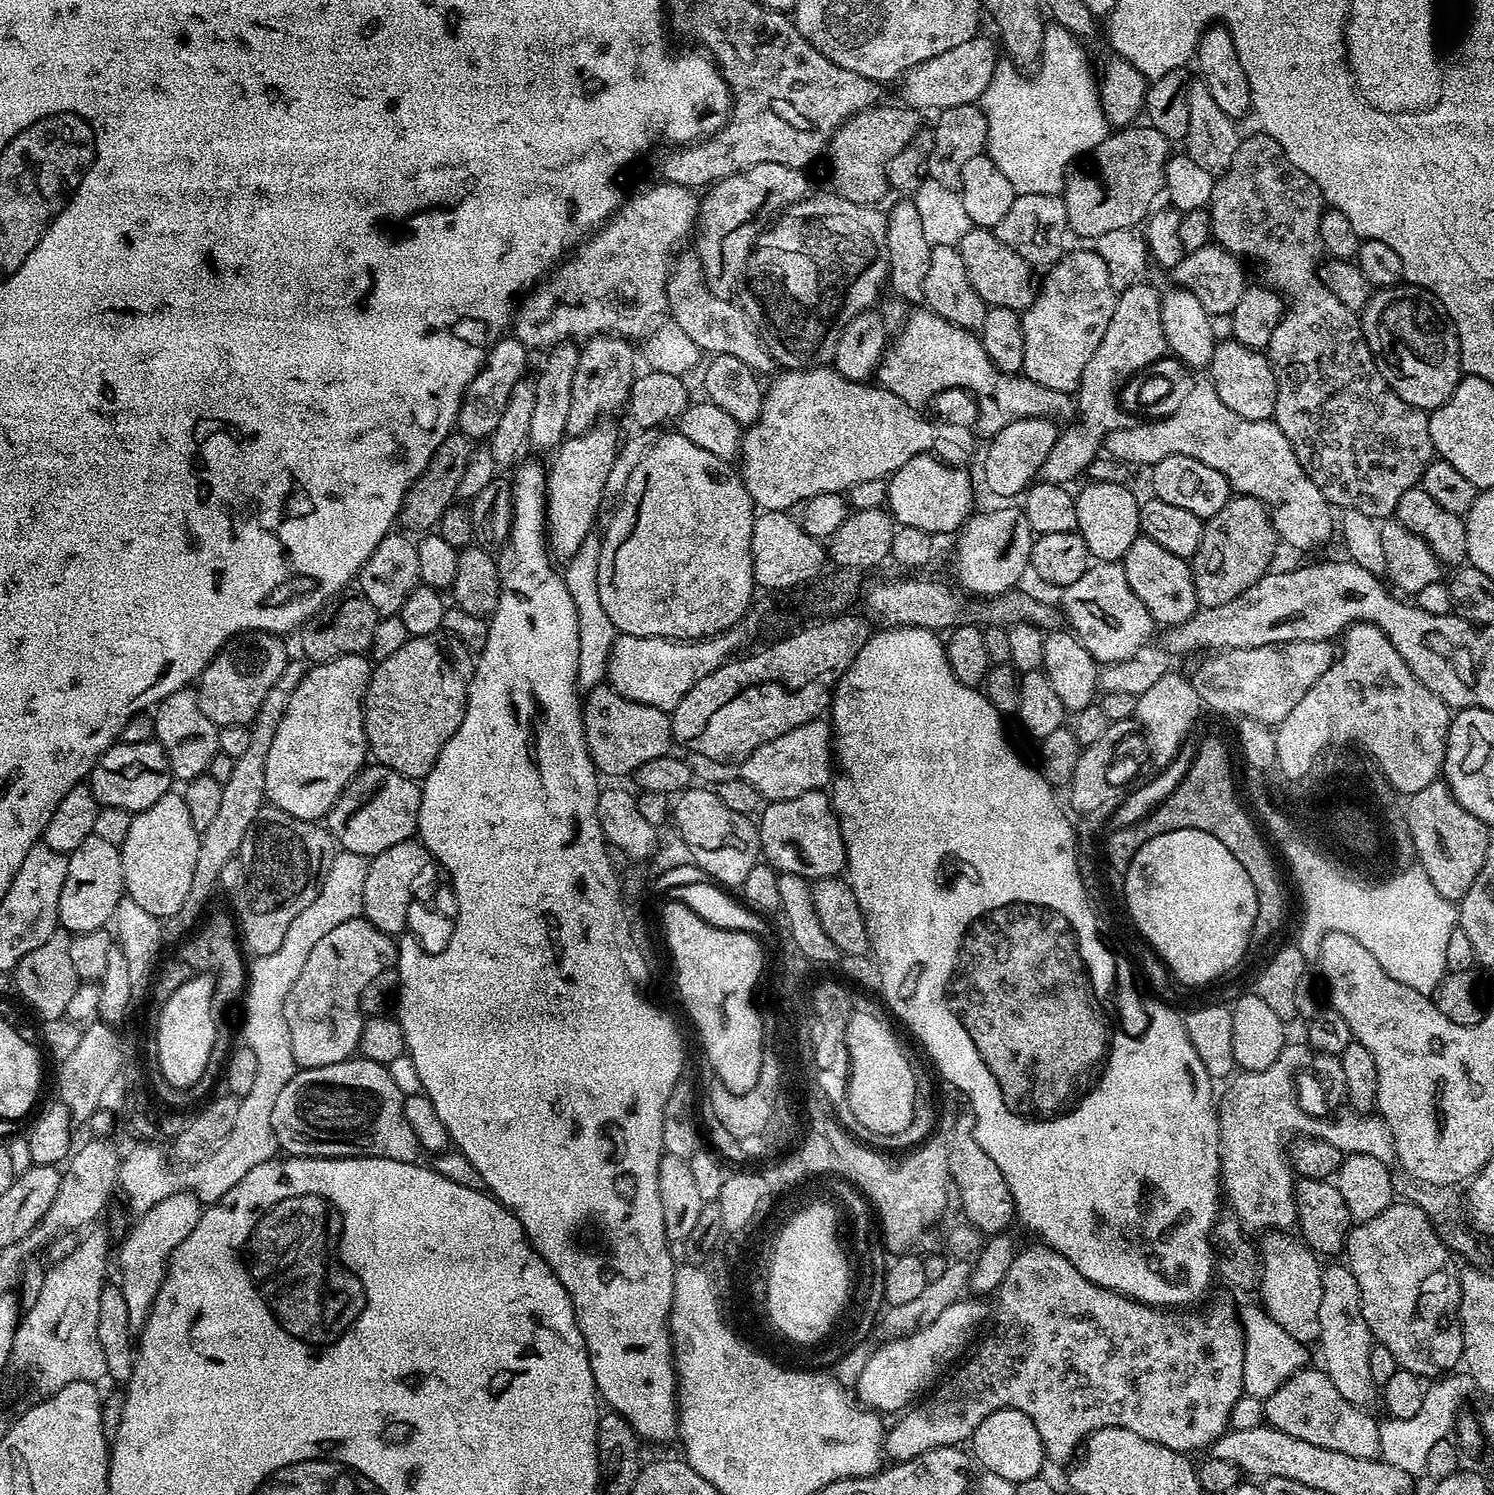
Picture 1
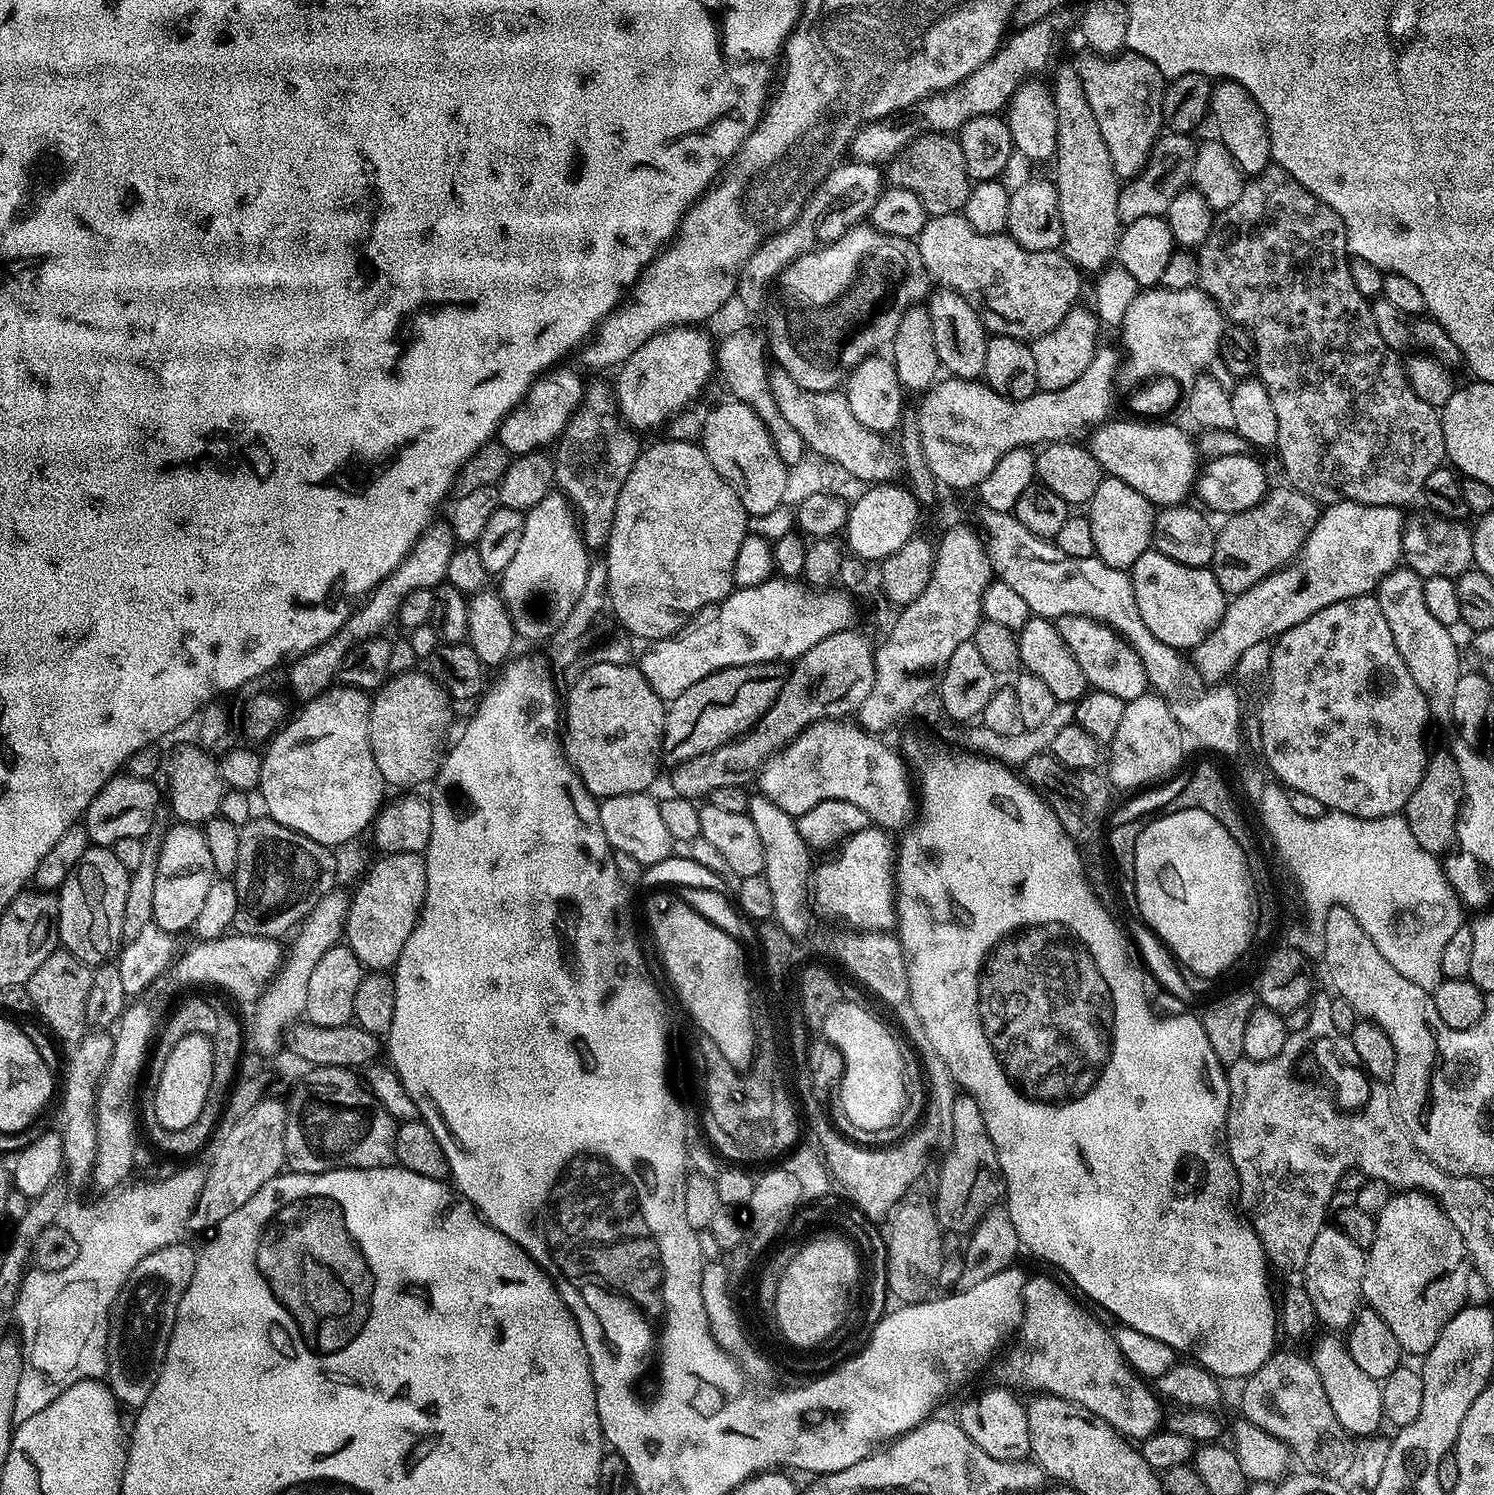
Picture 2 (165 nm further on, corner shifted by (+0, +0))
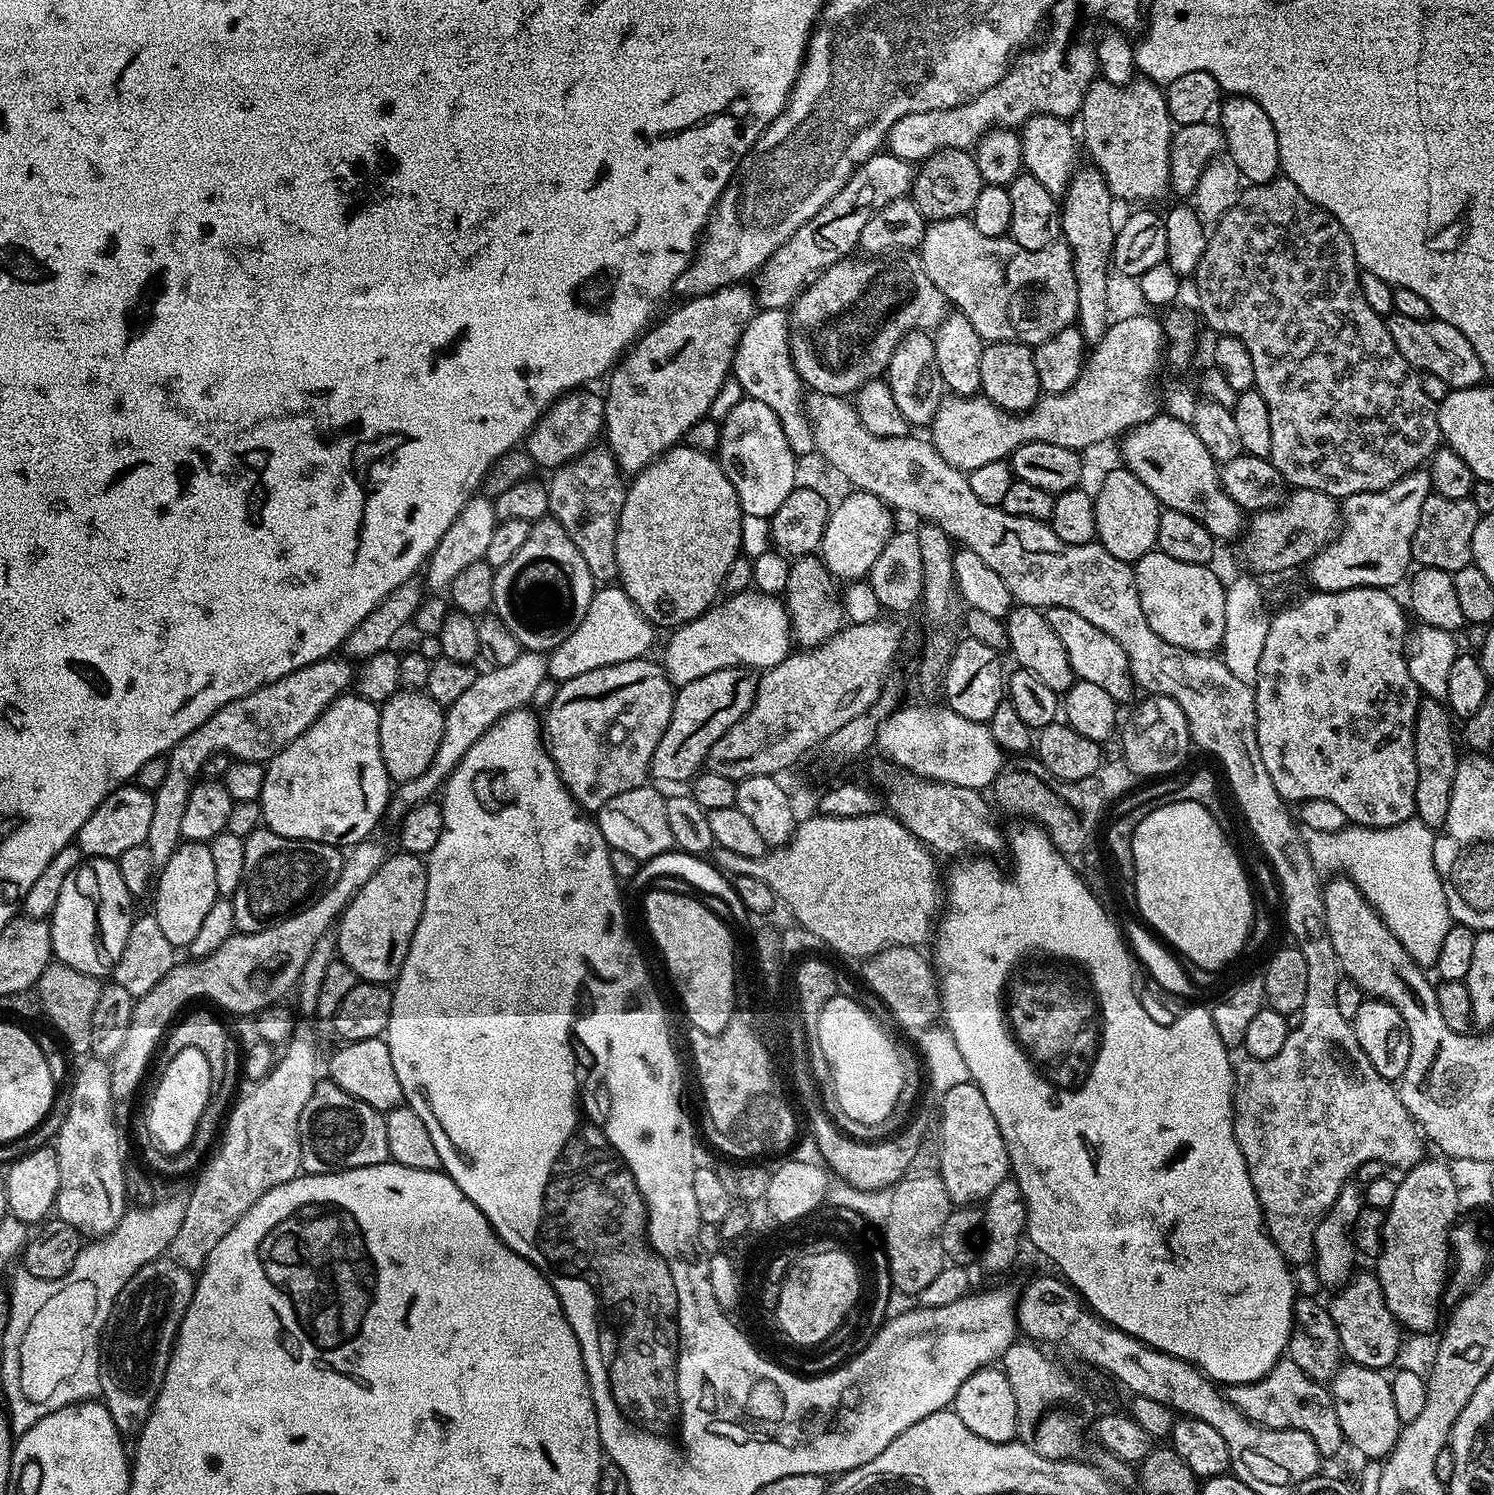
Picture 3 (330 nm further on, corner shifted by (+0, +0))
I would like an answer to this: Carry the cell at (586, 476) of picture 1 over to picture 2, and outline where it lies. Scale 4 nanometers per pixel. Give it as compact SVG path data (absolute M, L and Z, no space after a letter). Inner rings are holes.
M559 490L549 492L538 506L528 509L524 513L524 529L522 530L522 542L514 553L514 562L506 566L506 570L499 577L498 591L503 596L508 613L512 619L512 625L516 627L517 637L528 640L547 641L558 630L570 610L574 609L575 602L585 589L587 570L590 563L590 549L584 543L584 533L578 523L574 505L565 493Z

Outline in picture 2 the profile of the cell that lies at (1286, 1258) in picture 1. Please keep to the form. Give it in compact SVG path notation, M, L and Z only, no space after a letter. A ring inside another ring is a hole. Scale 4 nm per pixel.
M1324 1334L1316 1340L1316 1345L1310 1351L1310 1359L1318 1370L1318 1378L1322 1378L1322 1390L1326 1390L1326 1398L1330 1398L1330 1406L1336 1411L1336 1417L1344 1424L1353 1437L1371 1438L1381 1431L1380 1424L1384 1420L1382 1410L1381 1381L1370 1378L1365 1374L1354 1358L1350 1358L1350 1350L1339 1335Z

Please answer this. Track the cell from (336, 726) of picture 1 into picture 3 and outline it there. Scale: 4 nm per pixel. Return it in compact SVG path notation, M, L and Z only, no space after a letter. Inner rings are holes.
M355 694L339 696L314 726L306 730L274 759L267 761L259 798L263 823L274 834L337 846L355 846L369 839L376 823L385 819L390 799L388 771L382 762L380 749L380 708Z

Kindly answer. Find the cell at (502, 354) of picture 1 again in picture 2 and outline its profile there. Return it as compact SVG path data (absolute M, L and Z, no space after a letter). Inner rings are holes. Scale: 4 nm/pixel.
M556 366L547 374L537 376L532 381L523 400L505 416L498 429L498 441L512 458L524 456L528 452L538 452L559 441L564 434L564 427L579 410L584 401L585 381L580 381L576 372L565 366Z

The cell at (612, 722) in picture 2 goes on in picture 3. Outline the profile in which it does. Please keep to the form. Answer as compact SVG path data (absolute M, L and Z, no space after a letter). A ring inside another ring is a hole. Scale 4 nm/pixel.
M641 658L590 670L590 674L570 678L557 688L560 689L548 708L548 717L543 717L542 728L554 766L581 809L595 814L610 802L610 798L618 798L618 794L626 794L626 790L645 787L650 780L654 752L666 734L676 701L674 685L663 667L657 661L655 664L652 658Z

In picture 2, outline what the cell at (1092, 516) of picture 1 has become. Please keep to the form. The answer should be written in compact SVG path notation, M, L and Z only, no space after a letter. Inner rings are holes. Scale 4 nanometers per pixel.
M1105 475L1098 490L1086 505L1086 515L1090 522L1090 534L1094 534L1094 550L1097 558L1106 566L1131 569L1142 554L1153 547L1152 528L1156 525L1157 509L1134 486L1126 486L1118 478Z

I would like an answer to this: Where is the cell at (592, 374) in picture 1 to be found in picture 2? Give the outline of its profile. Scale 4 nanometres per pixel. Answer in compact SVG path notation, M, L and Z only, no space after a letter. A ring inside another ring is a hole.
M596 380L589 383L584 390L584 401L564 427L564 434L558 441L560 449L554 452L556 461L556 479L559 491L567 494L575 509L579 512L584 533L584 543L589 549L603 549L610 538L610 530L614 526L614 514L618 506L618 494L622 494L622 486L640 456L642 444L636 441L637 433L622 419L618 411L617 396L611 383L603 384Z

